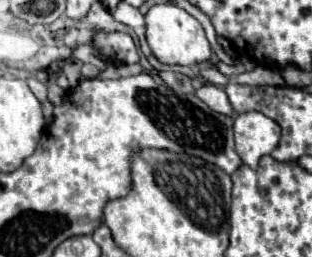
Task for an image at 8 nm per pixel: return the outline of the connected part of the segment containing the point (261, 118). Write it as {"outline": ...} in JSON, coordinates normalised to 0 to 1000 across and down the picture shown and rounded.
{"outline":[[[830,432],[753,447],[747,518],[753,588],[766,595],[772,626],[804,658],[824,650],[830,611],[862,603],[894,564],[901,533],[894,486]]]}

